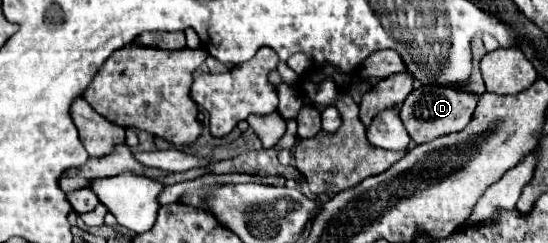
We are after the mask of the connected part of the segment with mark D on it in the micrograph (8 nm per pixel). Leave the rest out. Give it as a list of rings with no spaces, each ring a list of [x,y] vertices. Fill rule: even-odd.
[[[421,84],[405,98],[405,102],[399,108],[399,116],[401,116],[409,136],[417,144],[423,144],[423,142],[431,142],[439,136],[463,130],[471,122],[477,102],[479,102],[479,94],[473,94],[467,90],[459,90],[459,88],[443,86],[443,84]]]

